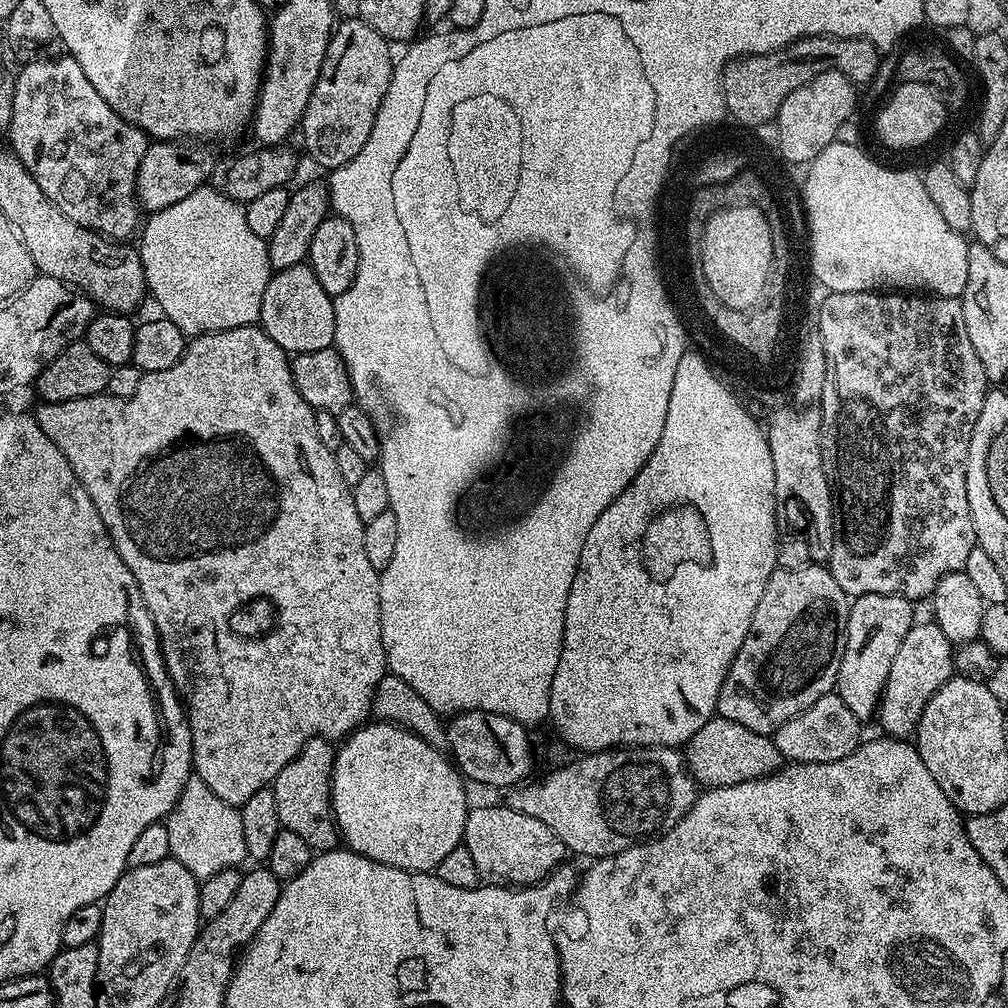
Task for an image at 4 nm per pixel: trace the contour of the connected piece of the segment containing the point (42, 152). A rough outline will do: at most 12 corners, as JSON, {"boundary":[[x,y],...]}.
{"boundary":[[73,56],[14,76],[12,151],[78,226],[142,224],[150,138]]}

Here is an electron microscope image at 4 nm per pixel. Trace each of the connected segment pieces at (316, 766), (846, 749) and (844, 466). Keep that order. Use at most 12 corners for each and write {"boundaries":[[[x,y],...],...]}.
{"boundaries":[[[310,738],[271,785],[278,818],[335,849],[333,741]],[[829,694],[774,733],[794,764],[846,758],[862,722]],[[828,292],[827,567],[931,597],[976,540],[959,299]]]}

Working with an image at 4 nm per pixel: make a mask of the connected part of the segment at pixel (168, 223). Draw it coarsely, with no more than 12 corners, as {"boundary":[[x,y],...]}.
{"boundary":[[194,190],[143,221],[148,292],[185,337],[260,318],[244,205]]}

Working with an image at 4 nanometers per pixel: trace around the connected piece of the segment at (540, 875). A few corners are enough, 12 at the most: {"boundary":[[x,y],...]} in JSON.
{"boundary":[[473,807],[462,842],[481,881],[536,886],[565,863],[530,814]]}

